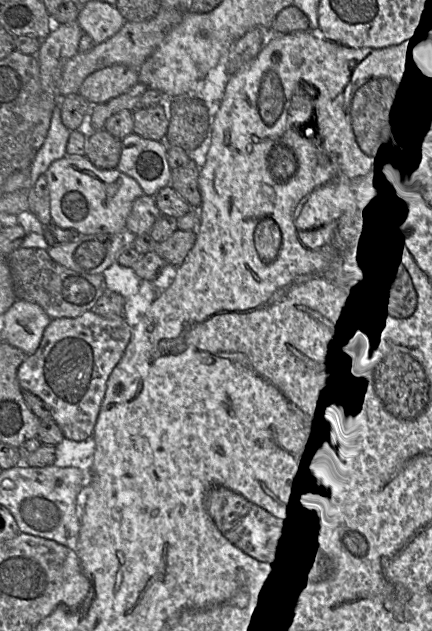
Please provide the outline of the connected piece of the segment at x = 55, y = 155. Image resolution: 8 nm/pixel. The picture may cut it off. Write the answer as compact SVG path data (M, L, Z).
M60 102L56 104L53 111L51 124L46 139L37 152L30 167L30 186L32 190L39 177L47 171L49 166L56 160L66 155L66 145L70 130L66 128L61 120Z

